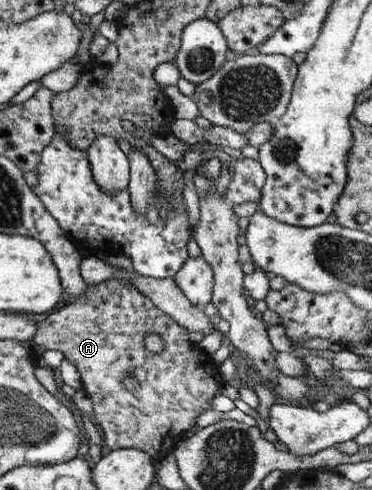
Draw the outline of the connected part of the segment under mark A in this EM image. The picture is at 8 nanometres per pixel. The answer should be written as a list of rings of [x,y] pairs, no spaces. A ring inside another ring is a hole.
[[[108,279],[87,286],[83,297],[74,299],[72,303],[49,314],[43,321],[37,322],[36,331],[30,340],[42,349],[60,351],[63,359],[76,367],[80,375],[79,388],[92,402],[95,421],[102,428],[103,445],[110,451],[124,447],[139,449],[157,461],[170,454],[174,439],[192,427],[200,413],[209,409],[209,399],[225,382],[220,378],[218,365],[210,358],[210,354],[187,341],[187,333],[187,329],[160,311],[132,284]],[[146,332],[161,335],[164,341],[161,352],[154,354],[144,348],[142,340]],[[124,377],[134,379],[138,386],[134,390],[124,388],[122,386]]]

